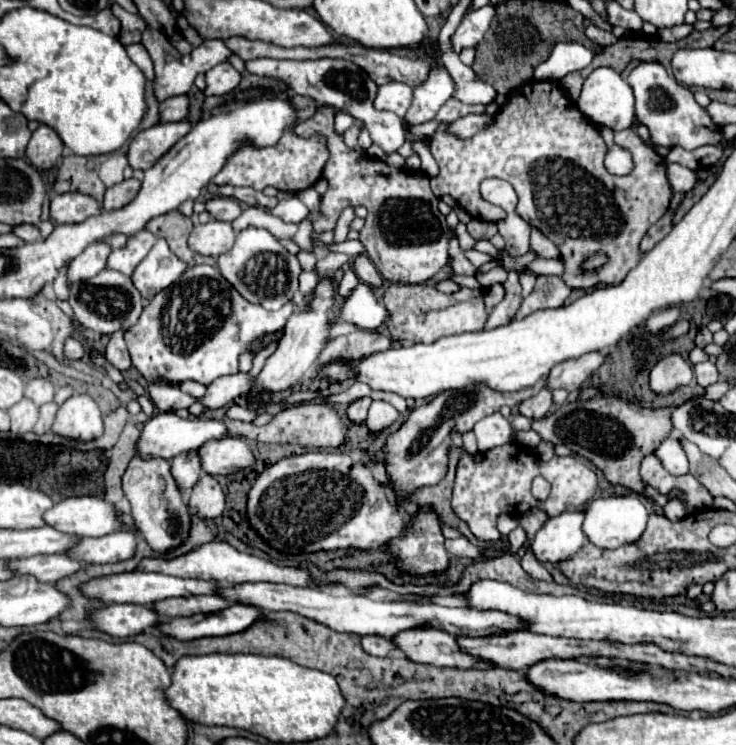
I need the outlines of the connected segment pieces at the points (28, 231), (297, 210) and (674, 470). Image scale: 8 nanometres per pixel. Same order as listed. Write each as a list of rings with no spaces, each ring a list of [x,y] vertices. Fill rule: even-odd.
[[[19,225],[19,227],[15,227],[13,229],[13,233],[19,237],[19,239],[23,239],[25,243],[33,243],[33,241],[37,241],[41,235],[39,235],[39,229],[35,227],[35,225]]]
[[[291,195],[287,199],[281,199],[275,207],[267,209],[267,213],[279,213],[279,211],[283,211],[281,219],[285,223],[301,223],[305,219],[305,215],[309,213],[309,209],[305,207],[305,203],[297,195]]]
[[[669,435],[661,445],[655,449],[655,457],[661,461],[661,465],[675,477],[681,477],[689,471],[687,457],[679,445],[677,435]]]

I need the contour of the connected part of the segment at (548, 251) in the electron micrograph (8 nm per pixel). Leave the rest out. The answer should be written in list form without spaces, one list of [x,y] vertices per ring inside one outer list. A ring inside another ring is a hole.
[[[531,231],[531,251],[537,253],[541,259],[557,259],[559,249],[541,233],[541,231]]]

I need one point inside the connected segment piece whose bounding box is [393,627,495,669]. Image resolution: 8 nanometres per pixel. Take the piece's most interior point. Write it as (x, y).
(436, 647)

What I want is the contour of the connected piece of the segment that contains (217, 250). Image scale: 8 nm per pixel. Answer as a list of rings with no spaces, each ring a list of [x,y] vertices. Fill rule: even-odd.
[[[211,219],[205,225],[195,225],[189,235],[189,247],[201,255],[219,257],[223,251],[229,251],[235,243],[235,229],[227,221]]]

